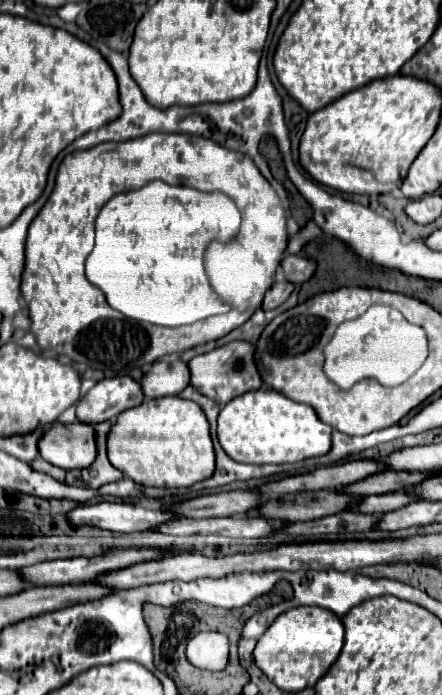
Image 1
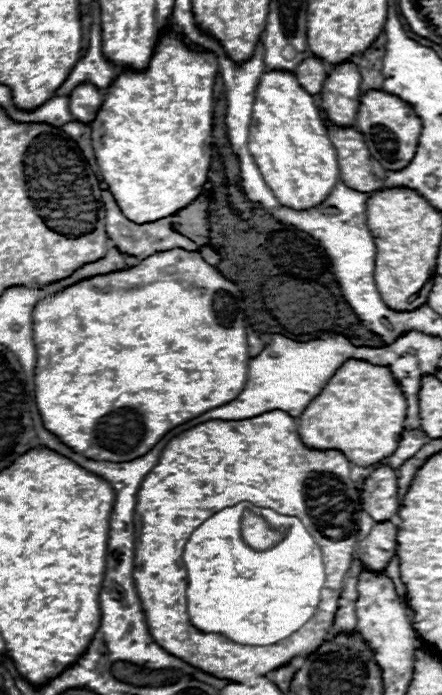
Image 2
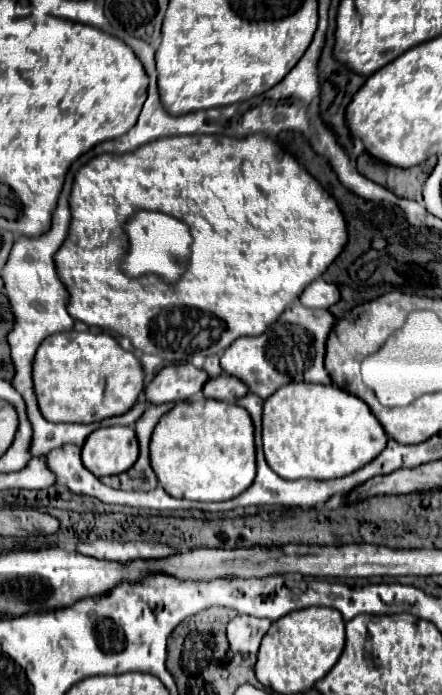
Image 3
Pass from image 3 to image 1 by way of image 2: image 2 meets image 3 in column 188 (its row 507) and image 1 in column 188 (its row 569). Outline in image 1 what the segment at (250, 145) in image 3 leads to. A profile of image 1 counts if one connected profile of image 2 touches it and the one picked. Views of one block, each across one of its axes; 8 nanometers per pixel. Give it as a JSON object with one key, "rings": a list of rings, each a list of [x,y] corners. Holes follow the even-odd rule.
{"rings":[[[148,134],[136,140],[126,142],[104,142],[88,150],[76,150],[68,154],[60,168],[52,196],[38,212],[36,220],[30,224],[28,232],[28,248],[26,248],[26,270],[22,276],[22,296],[28,302],[30,318],[32,318],[32,332],[36,334],[38,346],[42,350],[54,350],[62,356],[68,356],[74,362],[88,364],[98,370],[112,370],[116,374],[132,374],[136,370],[146,372],[158,358],[174,352],[184,352],[198,344],[206,344],[218,340],[232,332],[234,328],[242,326],[250,316],[262,306],[264,294],[272,288],[274,272],[278,270],[282,256],[288,246],[288,214],[270,186],[270,182],[260,174],[256,164],[244,156],[242,152],[228,150],[208,138],[192,136],[192,134]],[[150,180],[162,180],[166,184],[184,184],[192,186],[202,192],[218,190],[230,196],[242,214],[242,226],[238,234],[228,240],[212,240],[204,250],[204,270],[212,290],[228,304],[228,312],[222,316],[210,316],[208,320],[198,320],[196,324],[184,328],[160,328],[156,324],[136,322],[126,318],[124,314],[116,312],[104,298],[102,290],[94,286],[84,274],[86,256],[94,248],[94,222],[102,206],[116,194],[124,190],[136,190]]]}

